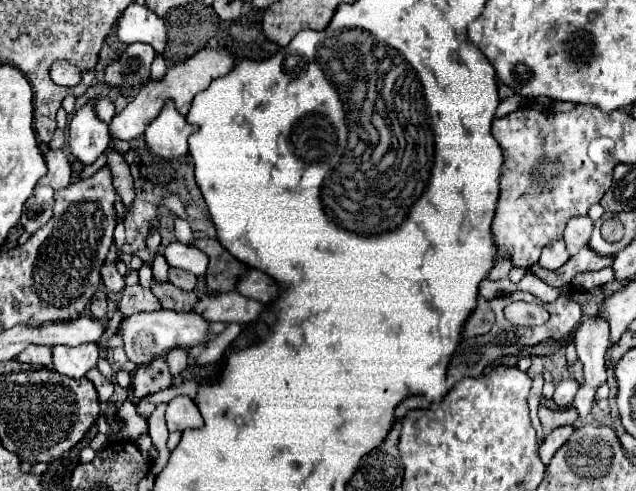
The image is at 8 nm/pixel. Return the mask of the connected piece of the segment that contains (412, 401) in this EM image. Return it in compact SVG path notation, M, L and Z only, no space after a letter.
M406 396L396 408L394 408L394 420L400 420L408 410L412 408L428 408L430 400L426 396Z

